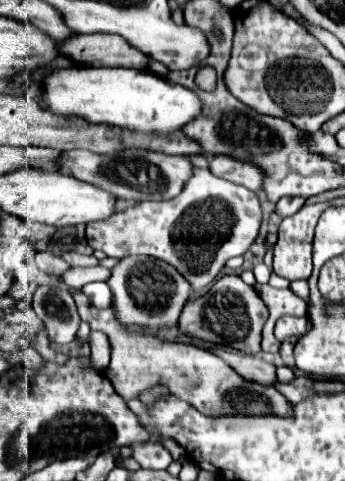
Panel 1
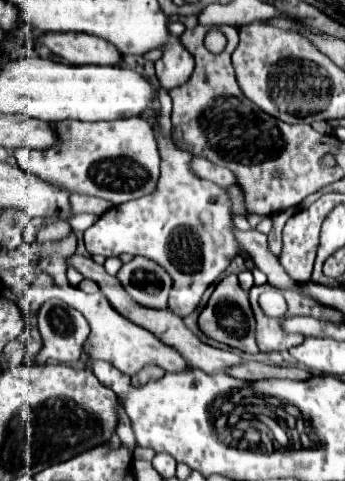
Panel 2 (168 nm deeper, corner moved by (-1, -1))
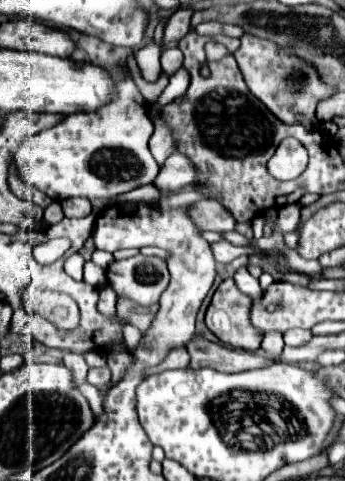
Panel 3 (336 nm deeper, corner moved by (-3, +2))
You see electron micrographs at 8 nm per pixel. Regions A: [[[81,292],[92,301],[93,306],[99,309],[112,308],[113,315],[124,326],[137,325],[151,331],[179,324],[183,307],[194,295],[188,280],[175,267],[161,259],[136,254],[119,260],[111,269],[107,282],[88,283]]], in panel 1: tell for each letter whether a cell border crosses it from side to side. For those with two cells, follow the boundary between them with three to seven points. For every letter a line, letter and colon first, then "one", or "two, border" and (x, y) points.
A: two, border (107, 282), (112, 297), (111, 307)

